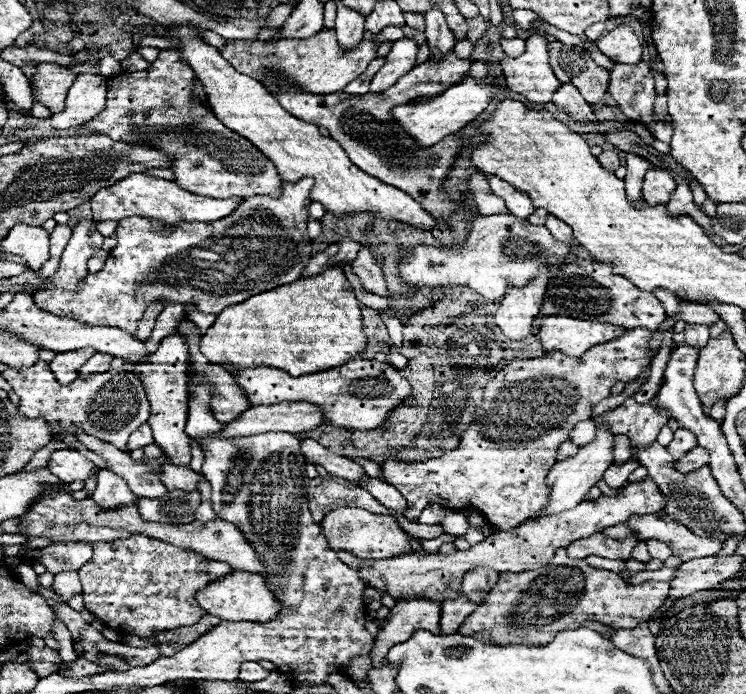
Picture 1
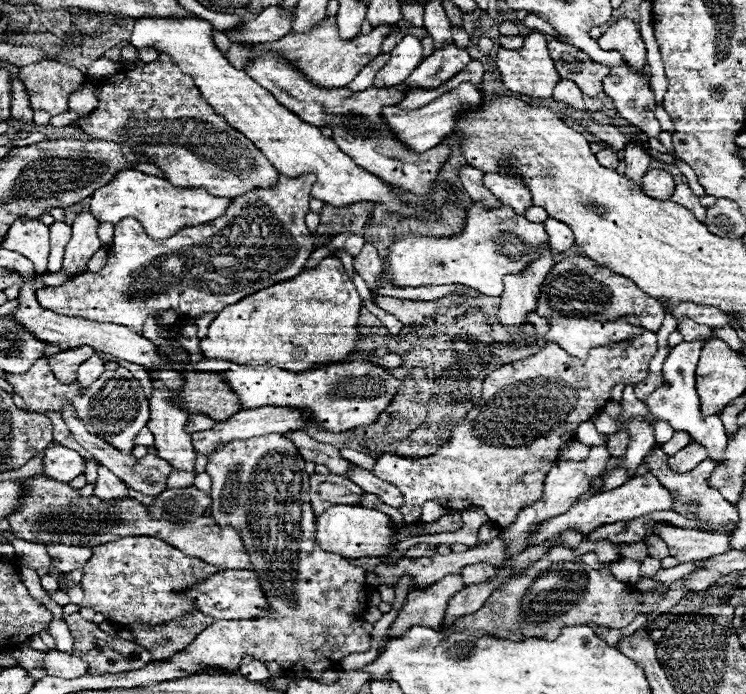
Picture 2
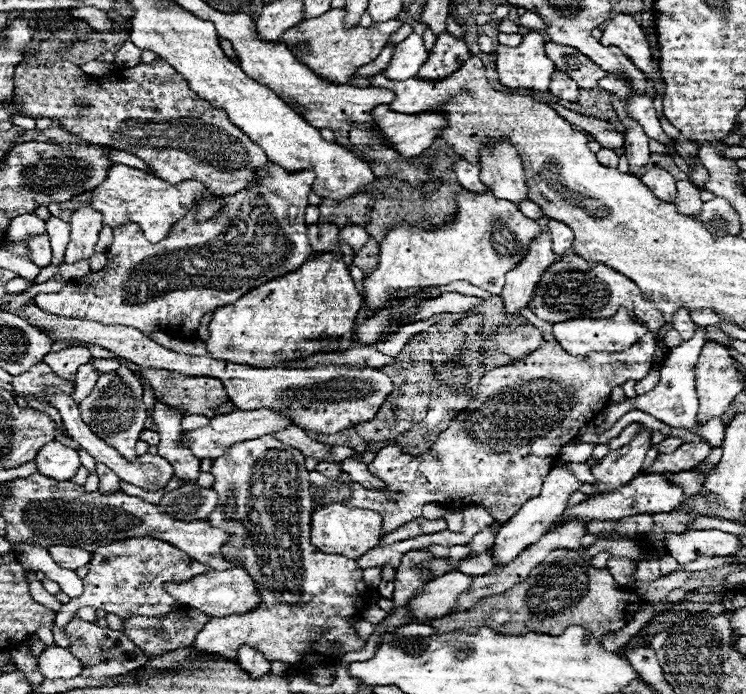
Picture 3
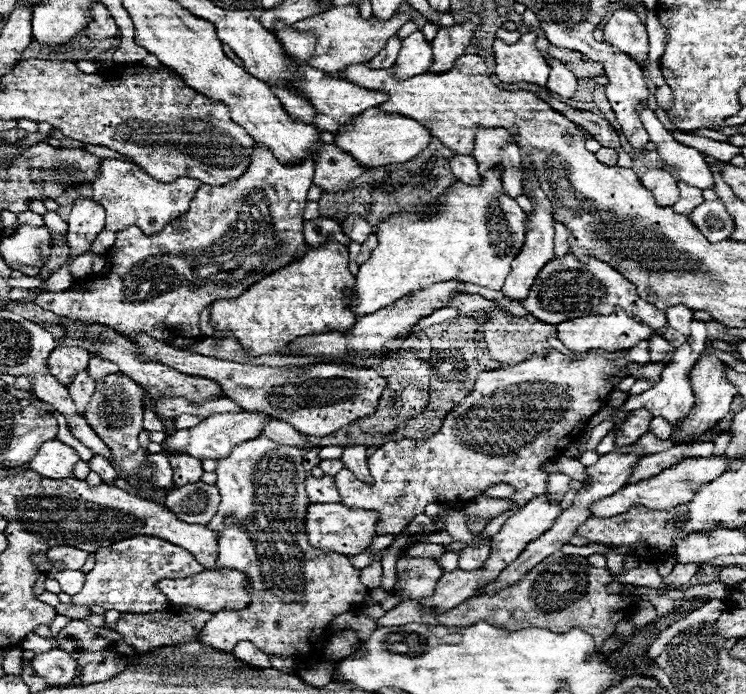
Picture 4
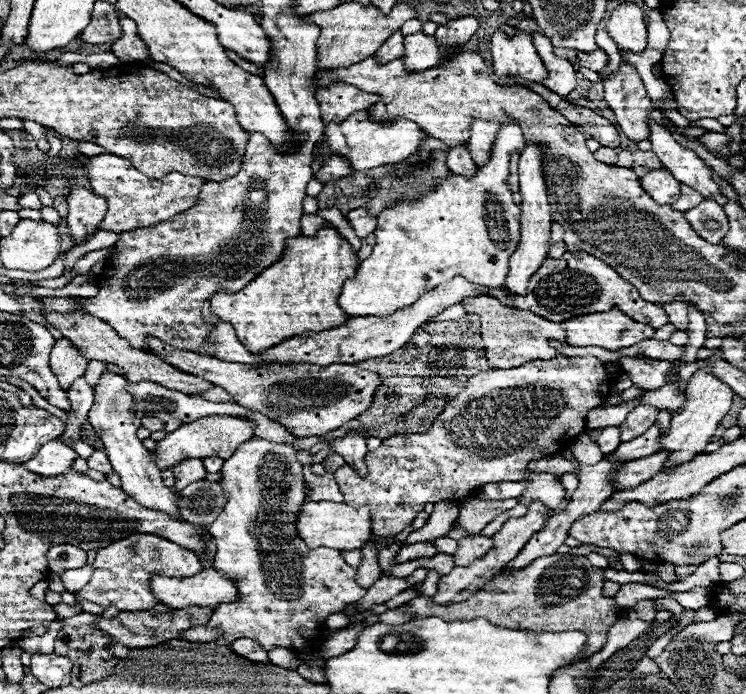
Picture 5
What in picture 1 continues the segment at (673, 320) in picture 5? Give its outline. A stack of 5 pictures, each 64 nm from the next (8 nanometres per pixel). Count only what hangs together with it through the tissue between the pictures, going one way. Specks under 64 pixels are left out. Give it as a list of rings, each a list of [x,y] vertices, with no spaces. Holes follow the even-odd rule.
[[[688,324],[684,334],[686,334],[684,344],[690,344],[694,348],[704,348],[708,344],[708,340],[710,340],[706,324]]]

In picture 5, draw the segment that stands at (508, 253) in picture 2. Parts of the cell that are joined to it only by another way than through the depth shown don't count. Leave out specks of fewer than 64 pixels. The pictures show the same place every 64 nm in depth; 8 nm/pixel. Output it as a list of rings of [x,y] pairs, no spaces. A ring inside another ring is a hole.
[[[502,124],[500,134],[494,142],[494,152],[490,160],[476,172],[472,180],[464,176],[452,174],[444,180],[434,192],[422,196],[416,202],[400,202],[392,208],[386,208],[378,216],[376,226],[376,244],[372,254],[362,260],[356,276],[346,280],[338,304],[350,316],[388,316],[390,312],[410,306],[418,300],[418,294],[438,286],[442,280],[450,280],[454,276],[464,276],[466,280],[488,286],[488,288],[502,288],[508,276],[508,260],[510,254],[518,248],[520,242],[520,216],[522,210],[512,200],[512,192],[508,190],[508,164],[510,152],[524,148],[524,136],[518,124]]]

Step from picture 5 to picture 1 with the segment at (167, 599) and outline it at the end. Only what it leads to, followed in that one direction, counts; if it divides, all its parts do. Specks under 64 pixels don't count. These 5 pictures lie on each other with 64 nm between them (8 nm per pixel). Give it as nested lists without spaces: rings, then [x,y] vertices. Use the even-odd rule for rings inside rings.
[[[232,572],[218,582],[208,584],[204,590],[196,594],[198,604],[212,616],[218,616],[228,622],[270,622],[278,618],[280,610],[284,608],[282,602],[272,594],[266,580],[252,572]]]

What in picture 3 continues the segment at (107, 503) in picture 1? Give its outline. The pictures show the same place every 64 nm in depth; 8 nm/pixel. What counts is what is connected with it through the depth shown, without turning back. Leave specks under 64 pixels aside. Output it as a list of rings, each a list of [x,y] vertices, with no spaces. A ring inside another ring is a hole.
[[[96,464],[96,474],[100,478],[100,486],[98,486],[98,492],[104,492],[104,494],[114,494],[114,492],[120,492],[120,478],[114,476],[114,472],[110,472],[110,468],[106,468],[104,464]]]

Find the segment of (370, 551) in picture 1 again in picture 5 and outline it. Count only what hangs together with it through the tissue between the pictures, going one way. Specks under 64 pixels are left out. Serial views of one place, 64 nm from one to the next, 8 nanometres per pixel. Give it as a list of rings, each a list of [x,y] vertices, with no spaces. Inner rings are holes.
[[[304,502],[298,514],[298,534],[308,544],[308,548],[334,548],[334,550],[362,550],[370,540],[372,524],[368,508],[352,508],[340,502]]]

